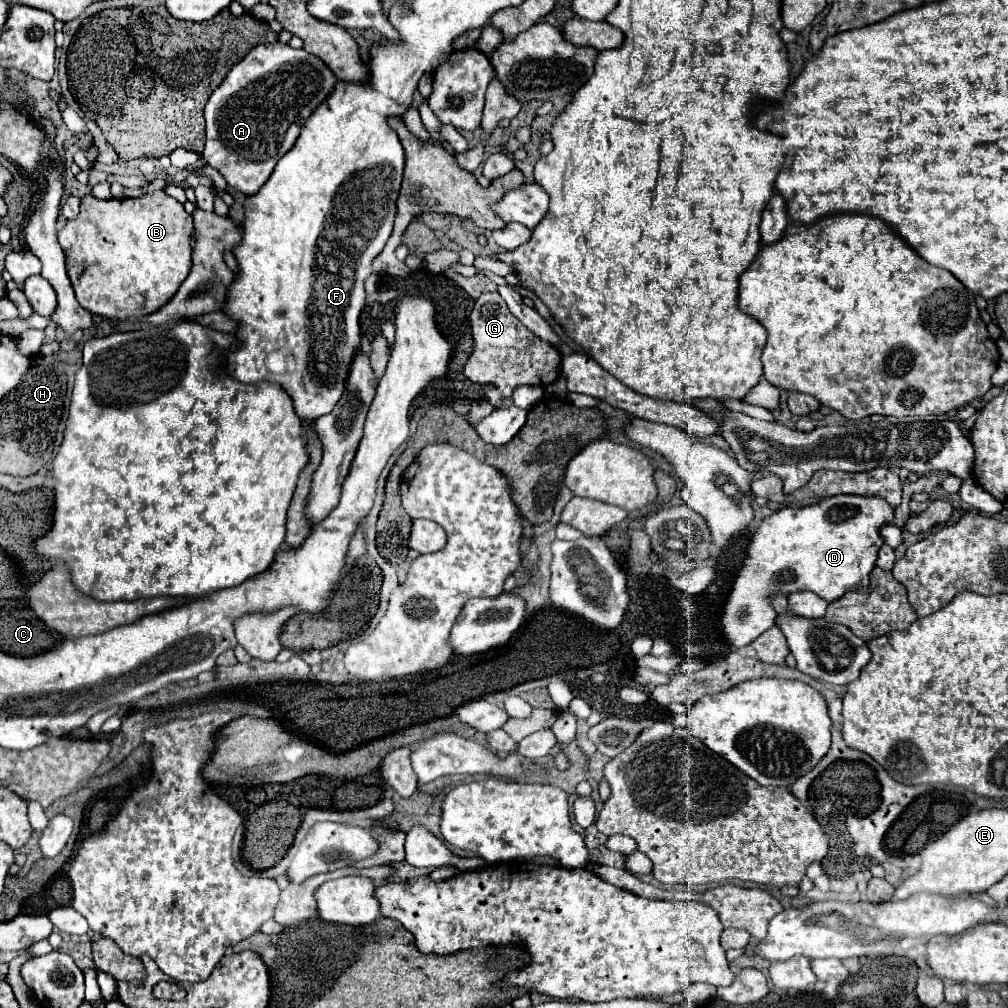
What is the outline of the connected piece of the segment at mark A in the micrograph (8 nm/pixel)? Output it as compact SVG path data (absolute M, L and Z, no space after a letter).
M283 43L259 45L247 53L247 57L237 63L227 79L219 85L215 93L211 93L205 105L205 121L207 121L207 143L203 151L203 159L209 167L217 169L225 181L245 193L255 195L271 177L277 161L293 147L303 121L315 111L315 107L331 93L335 87L335 75L331 69L315 55L305 49L293 49Z

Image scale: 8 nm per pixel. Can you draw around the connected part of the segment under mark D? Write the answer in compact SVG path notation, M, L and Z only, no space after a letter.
M827 497L815 505L807 507L783 507L771 517L763 519L759 529L753 533L753 539L747 549L747 559L733 579L733 587L719 611L719 627L725 643L737 651L747 647L759 635L773 627L775 617L769 617L769 593L795 593L795 591L813 591L823 595L827 603L837 601L851 589L867 587L869 573L875 567L877 551L883 545L879 527L893 521L893 507L881 497Z

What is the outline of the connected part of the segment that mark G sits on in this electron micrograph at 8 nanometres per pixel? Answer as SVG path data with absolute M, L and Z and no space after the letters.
M483 293L469 315L473 331L473 353L465 365L465 377L475 383L495 385L505 399L513 395L519 385L551 385L559 379L561 353L541 341L533 331L529 331L505 305L497 293Z

